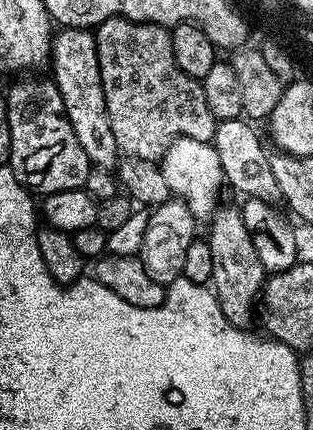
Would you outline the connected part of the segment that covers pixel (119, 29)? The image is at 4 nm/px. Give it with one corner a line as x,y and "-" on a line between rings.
112,16
95,29
99,50
99,74
103,82
103,94
107,102
107,114
111,118
111,130
115,130
115,142
126,156
160,161
172,140
181,136
195,138
199,142
213,139
219,121
207,110
207,98
203,98
200,80
192,80
179,66
175,66
175,54
171,50
171,32
160,24
140,24

